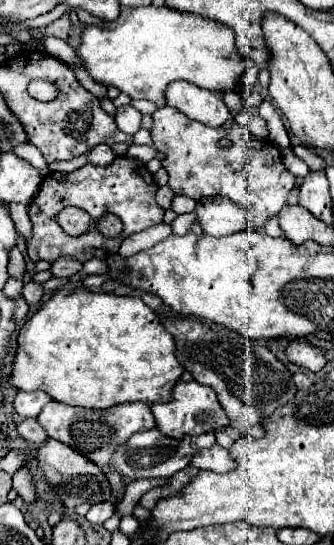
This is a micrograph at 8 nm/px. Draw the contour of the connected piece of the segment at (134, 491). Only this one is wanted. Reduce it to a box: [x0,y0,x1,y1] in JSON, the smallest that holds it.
[119,479,169,515]

